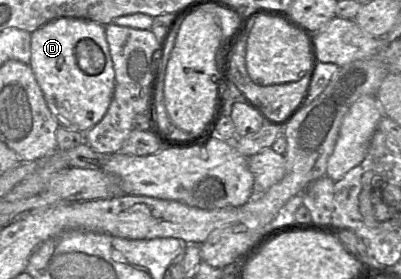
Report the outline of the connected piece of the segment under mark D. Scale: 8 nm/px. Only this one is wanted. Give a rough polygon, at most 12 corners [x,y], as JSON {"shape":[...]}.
{"shape":[[105,26],[33,31],[30,67],[59,126],[87,132],[115,88]]}

